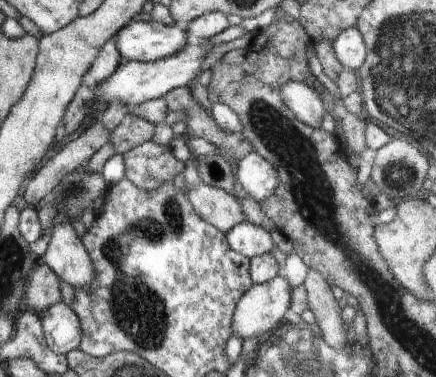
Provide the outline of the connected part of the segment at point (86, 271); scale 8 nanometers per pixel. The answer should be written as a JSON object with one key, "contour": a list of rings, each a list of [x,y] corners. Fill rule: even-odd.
{"contour":[[[58,223],[48,242],[48,247],[45,254],[40,258],[45,262],[58,276],[71,284],[74,288],[84,288],[86,290],[95,277],[95,270],[90,260],[88,251],[84,246],[83,240],[78,237],[71,223]]]}

